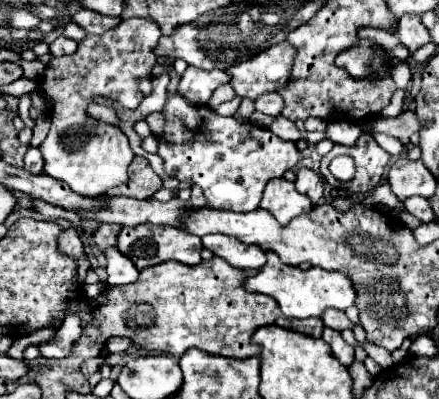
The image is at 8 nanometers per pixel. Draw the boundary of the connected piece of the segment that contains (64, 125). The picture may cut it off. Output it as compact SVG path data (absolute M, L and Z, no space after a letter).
M131 18L121 20L115 30L101 36L87 36L79 42L75 54L51 58L39 82L41 92L53 102L51 130L39 146L45 160L45 172L51 178L65 182L77 194L91 198L103 196L109 188L127 182L127 168L135 156L127 136L117 126L91 118L87 106L95 102L97 96L107 96L121 106L135 110L143 100L139 84L143 78L151 78L151 70L157 64L155 46L159 38L161 30L155 22Z

